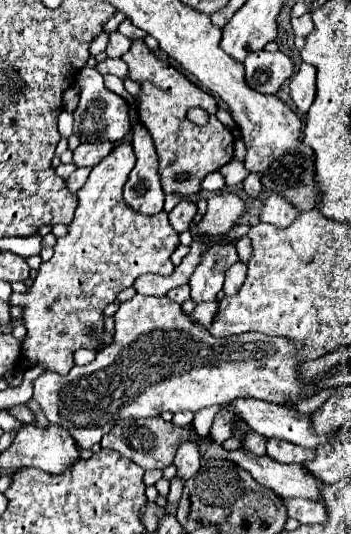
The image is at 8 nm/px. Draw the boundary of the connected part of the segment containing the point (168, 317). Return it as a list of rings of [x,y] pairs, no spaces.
[[[136,294],[132,300],[128,302],[122,302],[118,306],[118,312],[114,314],[114,322],[116,322],[116,340],[100,350],[96,354],[96,360],[92,364],[86,364],[86,366],[74,366],[70,370],[68,376],[60,376],[56,372],[44,372],[42,376],[36,378],[34,382],[34,400],[40,404],[42,412],[46,414],[48,422],[50,424],[58,424],[62,428],[66,428],[70,432],[70,436],[76,440],[76,444],[84,450],[90,450],[92,444],[100,442],[102,436],[106,432],[110,432],[118,422],[122,420],[136,420],[136,418],[150,418],[150,416],[160,416],[162,412],[170,410],[170,412],[182,412],[182,410],[190,410],[190,412],[198,412],[206,406],[212,406],[212,404],[230,404],[232,400],[236,398],[258,398],[258,400],[266,400],[266,402],[274,402],[274,404],[280,404],[280,406],[290,406],[290,408],[296,408],[302,400],[308,400],[312,396],[318,394],[318,388],[312,386],[302,374],[300,374],[300,364],[304,364],[304,360],[298,360],[298,346],[294,344],[294,340],[284,340],[282,336],[278,338],[272,338],[272,336],[266,336],[266,334],[258,334],[258,332],[246,332],[246,334],[238,334],[238,336],[228,336],[228,338],[214,338],[210,332],[206,332],[200,324],[194,324],[182,310],[176,302],[172,302],[170,298],[166,296],[142,296],[142,294]]]

